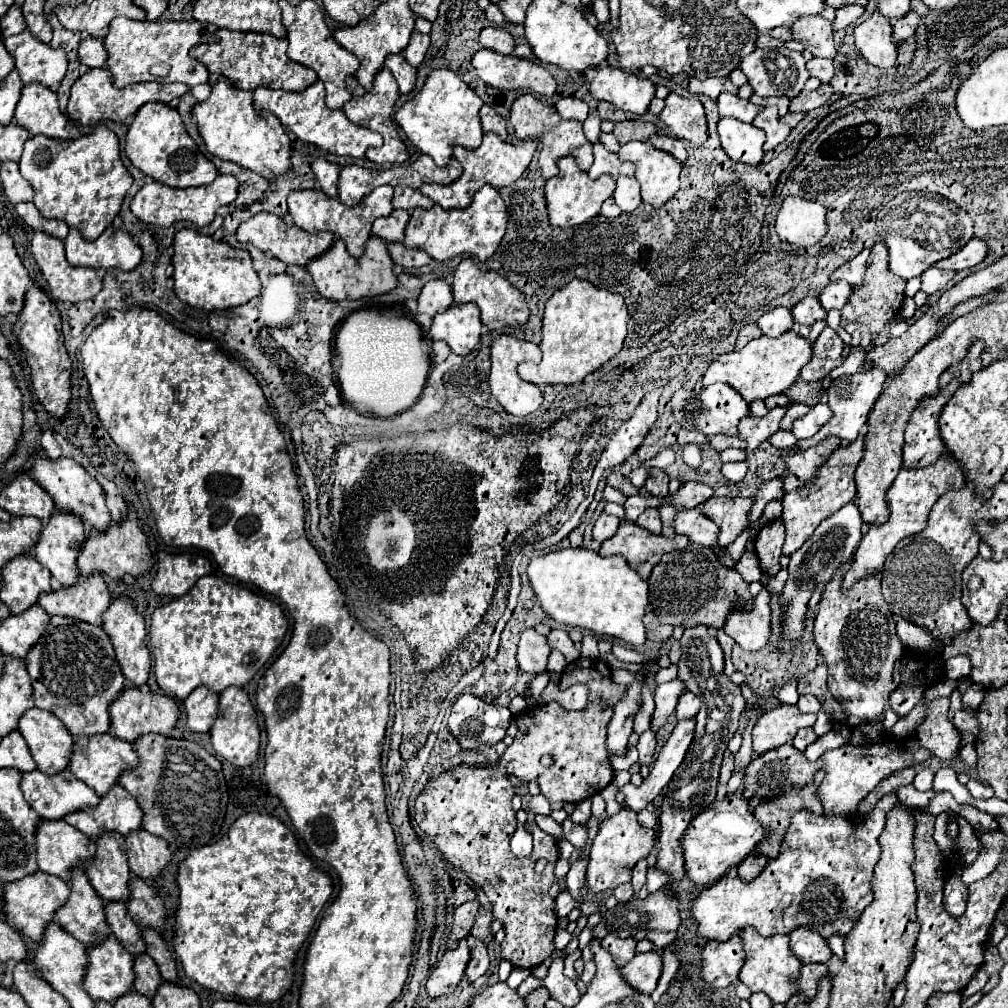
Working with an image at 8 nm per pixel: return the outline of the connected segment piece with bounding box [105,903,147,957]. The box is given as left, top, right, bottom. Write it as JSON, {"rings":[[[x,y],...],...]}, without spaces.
{"rings":[[[107,903],[105,915],[111,925],[111,933],[119,939],[119,943],[131,953],[131,955],[143,955],[145,953],[145,939],[141,935],[141,929],[135,925],[135,921],[129,917],[125,903]]]}

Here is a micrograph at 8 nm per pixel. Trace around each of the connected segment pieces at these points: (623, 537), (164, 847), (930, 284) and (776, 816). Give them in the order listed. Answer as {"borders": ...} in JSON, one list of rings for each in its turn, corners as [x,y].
{"borders":[[[[621,521],[621,527],[613,537],[601,543],[599,555],[623,555],[643,579],[651,575],[651,569],[661,561],[663,553],[685,549],[687,537],[677,535],[675,539],[667,539],[663,535],[653,535],[647,529],[641,529],[635,523]]],[[[133,831],[125,837],[127,841],[127,857],[131,873],[139,879],[159,879],[163,869],[169,865],[173,853],[165,839],[151,835],[147,831]]],[[[930,267],[921,275],[921,290],[928,295],[945,288],[955,272]]],[[[819,769],[809,785],[803,787],[791,787],[788,792],[775,795],[755,807],[755,817],[771,827],[771,835],[759,847],[755,853],[763,853],[771,859],[775,859],[781,853],[781,843],[785,839],[785,831],[789,827],[790,819],[795,813],[806,809],[811,810],[816,815],[823,813],[823,806],[817,797],[817,787],[825,779],[825,771]]]]}

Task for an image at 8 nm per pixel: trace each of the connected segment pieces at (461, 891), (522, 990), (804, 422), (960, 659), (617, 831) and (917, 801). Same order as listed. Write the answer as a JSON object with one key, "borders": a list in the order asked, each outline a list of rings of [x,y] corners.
{"borders":[[[[459,883],[455,887],[455,905],[463,905],[463,903],[475,901],[475,899],[477,899],[477,895],[475,895],[475,891],[467,883]]],[[[531,975],[531,977],[527,977],[527,979],[519,985],[519,989],[517,989],[517,991],[519,991],[519,995],[521,995],[521,997],[527,997],[531,991],[535,991],[535,989],[539,989],[539,987],[543,987],[543,981]]],[[[817,403],[811,407],[811,411],[805,417],[801,417],[793,423],[793,435],[797,439],[813,437],[831,417],[833,417],[833,411],[825,403]]],[[[955,655],[951,659],[945,661],[945,673],[947,677],[955,677],[955,679],[965,679],[971,673],[971,661],[967,655]]],[[[621,809],[617,815],[607,817],[599,825],[599,833],[591,845],[589,867],[587,867],[587,889],[591,893],[603,893],[603,891],[613,891],[621,883],[627,883],[631,879],[631,869],[635,867],[635,863],[651,853],[655,839],[657,833],[653,829],[641,827],[633,811]]],[[[913,785],[899,787],[895,793],[897,793],[899,801],[901,801],[903,805],[907,805],[907,807],[925,807],[925,805],[929,805],[929,801],[931,801],[933,795],[935,795],[935,791],[925,791],[925,793],[921,793],[921,791],[917,791]]]]}

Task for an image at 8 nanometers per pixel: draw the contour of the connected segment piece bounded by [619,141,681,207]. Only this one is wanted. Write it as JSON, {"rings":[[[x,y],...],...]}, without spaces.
{"rings":[[[625,143],[621,145],[619,159],[637,165],[635,179],[641,183],[643,201],[651,207],[663,207],[677,193],[681,163],[675,163],[663,151],[655,151],[651,143]]]}

